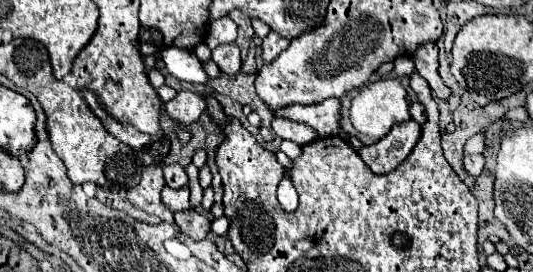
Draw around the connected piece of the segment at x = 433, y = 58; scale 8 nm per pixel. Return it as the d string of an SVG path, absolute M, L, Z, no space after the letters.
M425 43L421 45L413 54L415 70L421 73L421 77L427 79L429 87L433 89L437 99L447 101L451 97L451 89L443 83L443 79L439 77L438 67L438 54L439 50L435 43Z

